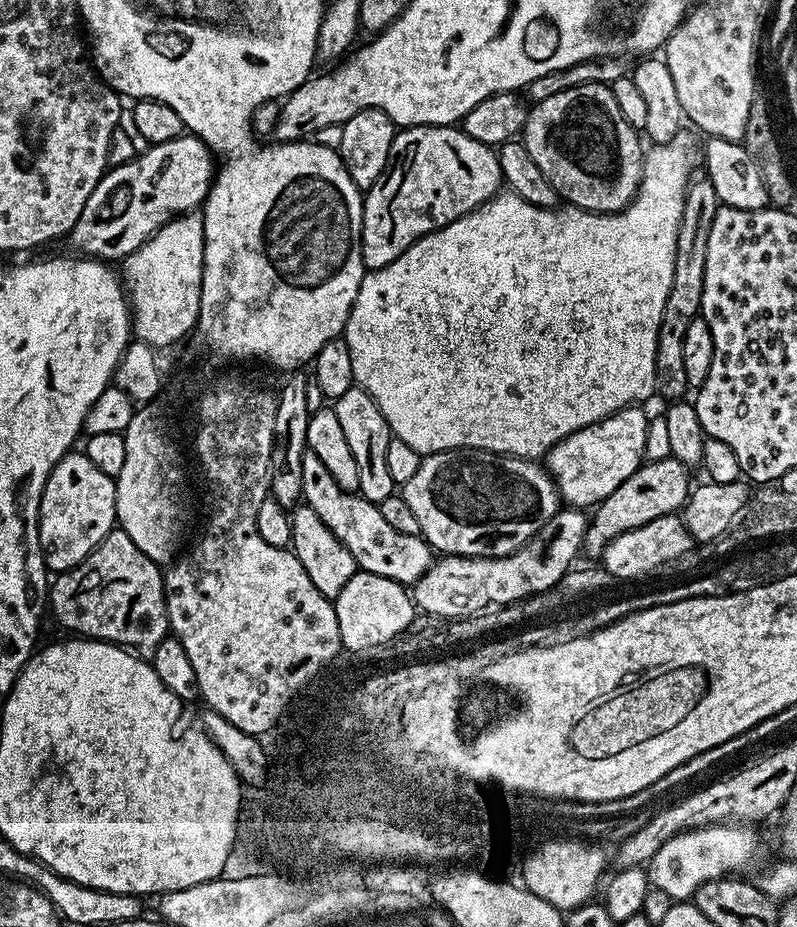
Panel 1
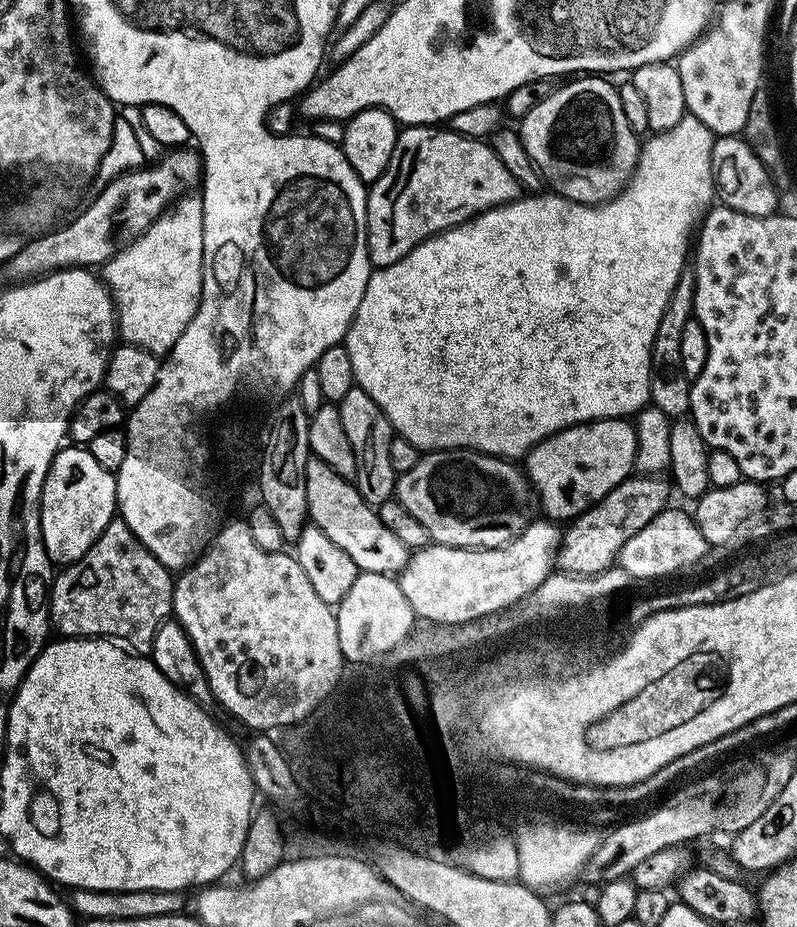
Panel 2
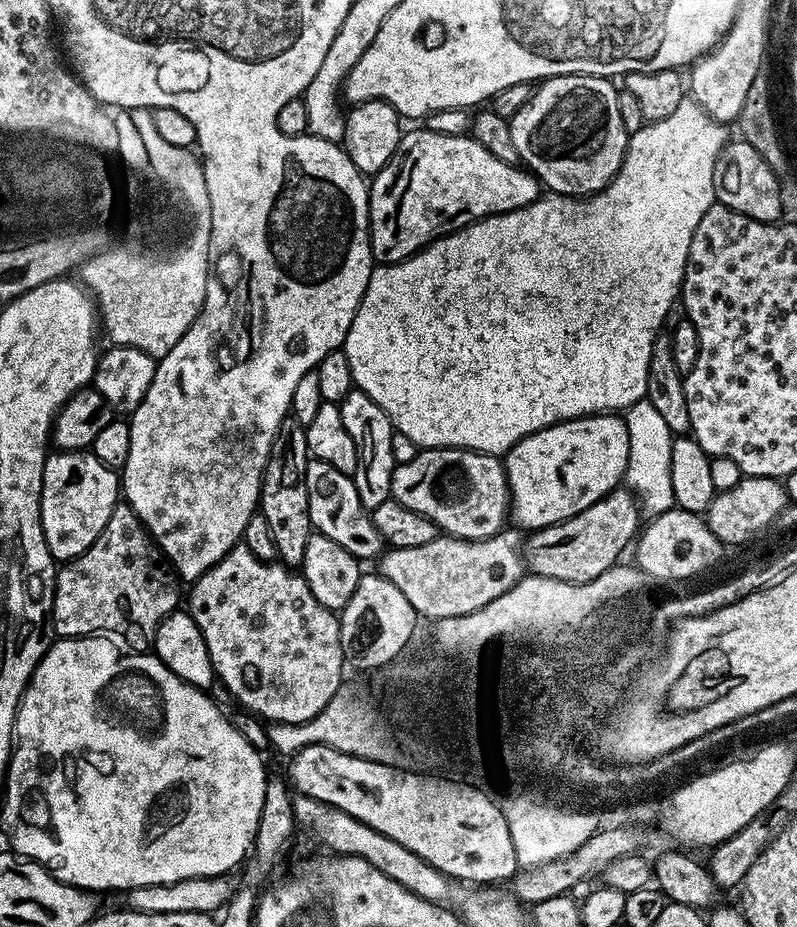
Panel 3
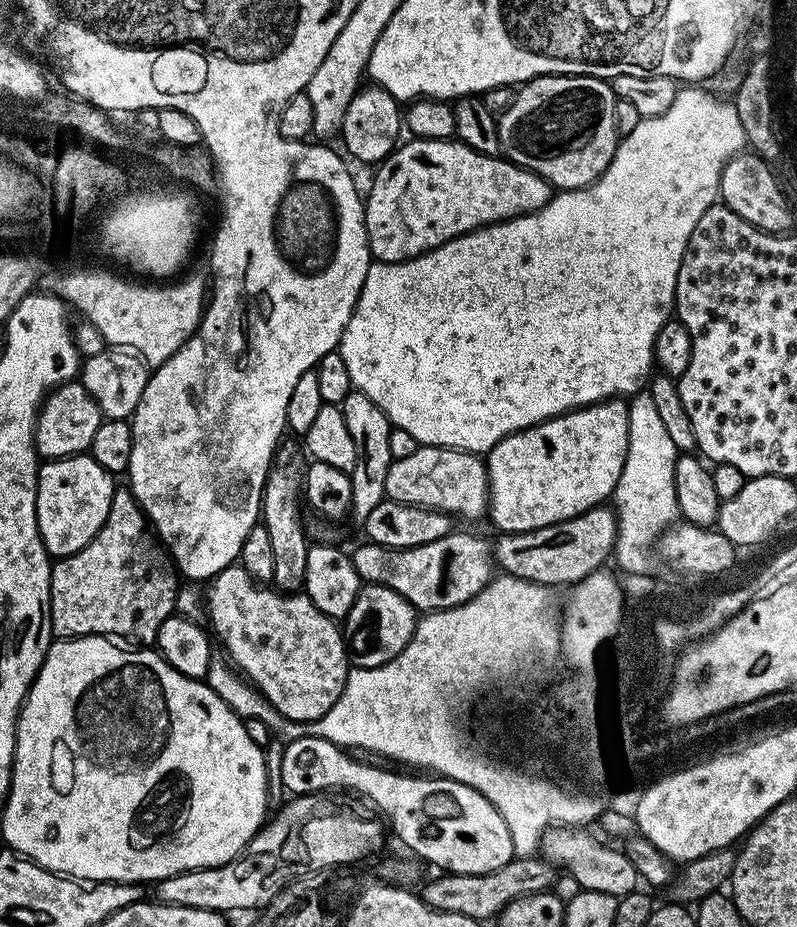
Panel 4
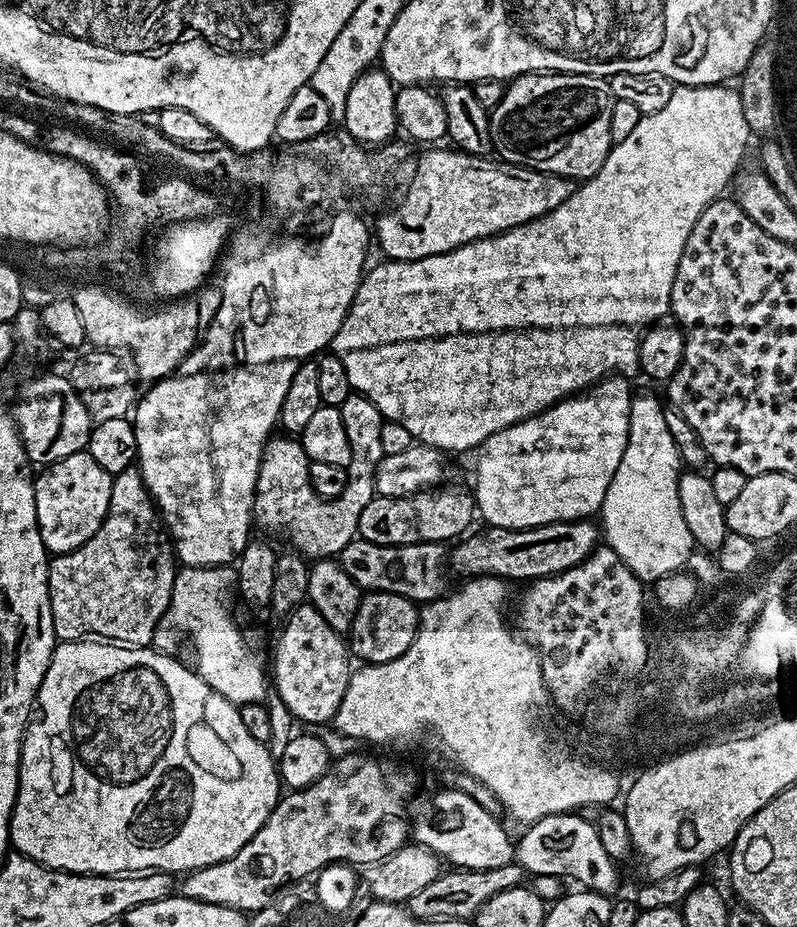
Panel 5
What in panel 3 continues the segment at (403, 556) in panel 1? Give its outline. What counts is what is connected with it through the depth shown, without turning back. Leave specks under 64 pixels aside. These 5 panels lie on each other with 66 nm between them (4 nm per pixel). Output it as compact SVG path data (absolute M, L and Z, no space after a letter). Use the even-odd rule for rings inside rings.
M309 459L305 470L306 496L309 498L309 518L313 529L319 535L330 538L338 546L342 546L348 553L356 559L366 562L368 558L377 559L384 550L383 541L380 539L378 530L372 524L372 517L369 509L362 506L360 495L356 489L355 479L349 473L342 470L334 470L334 466L330 466L330 462L322 462L321 460Z

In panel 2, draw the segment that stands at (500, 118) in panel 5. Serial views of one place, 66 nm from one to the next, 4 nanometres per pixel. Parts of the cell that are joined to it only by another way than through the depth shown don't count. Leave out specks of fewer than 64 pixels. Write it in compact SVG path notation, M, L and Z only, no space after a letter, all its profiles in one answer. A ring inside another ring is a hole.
M584 74L569 79L564 82L569 84L557 86L550 98L542 98L542 102L538 102L538 106L534 106L534 110L530 110L530 114L526 114L518 124L526 154L530 154L540 169L547 187L549 184L555 195L565 196L573 204L604 204L614 199L628 185L640 157L638 133L630 130L630 122L626 122L626 114L622 114L617 85L608 80L611 79L600 74Z

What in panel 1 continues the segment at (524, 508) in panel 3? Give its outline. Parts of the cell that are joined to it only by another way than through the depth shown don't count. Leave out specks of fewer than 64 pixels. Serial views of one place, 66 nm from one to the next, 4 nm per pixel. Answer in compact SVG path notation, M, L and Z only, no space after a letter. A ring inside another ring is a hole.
M629 406L618 410L613 416L562 438L550 449L546 471L556 483L556 491L567 507L588 510L601 504L640 468L645 459L646 430L650 419L649 413L642 409Z

